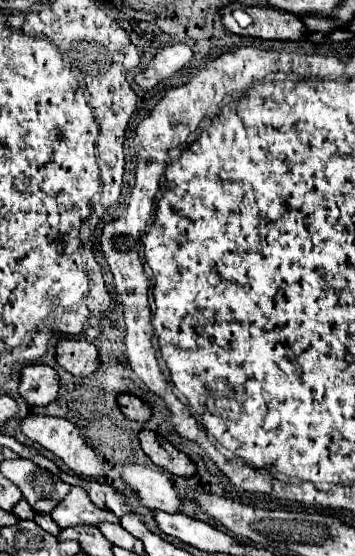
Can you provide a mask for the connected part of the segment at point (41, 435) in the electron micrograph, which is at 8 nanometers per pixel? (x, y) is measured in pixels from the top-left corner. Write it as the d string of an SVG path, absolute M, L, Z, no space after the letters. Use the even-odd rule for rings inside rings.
M31 415L31 417L27 417L27 419L21 421L21 431L29 439L37 441L41 447L45 447L47 451L51 451L53 455L57 455L75 475L81 475L85 479L97 479L97 477L103 475L103 463L97 459L95 451L87 445L85 435L81 433L81 429L75 423L71 423L67 419L59 419L59 417Z

